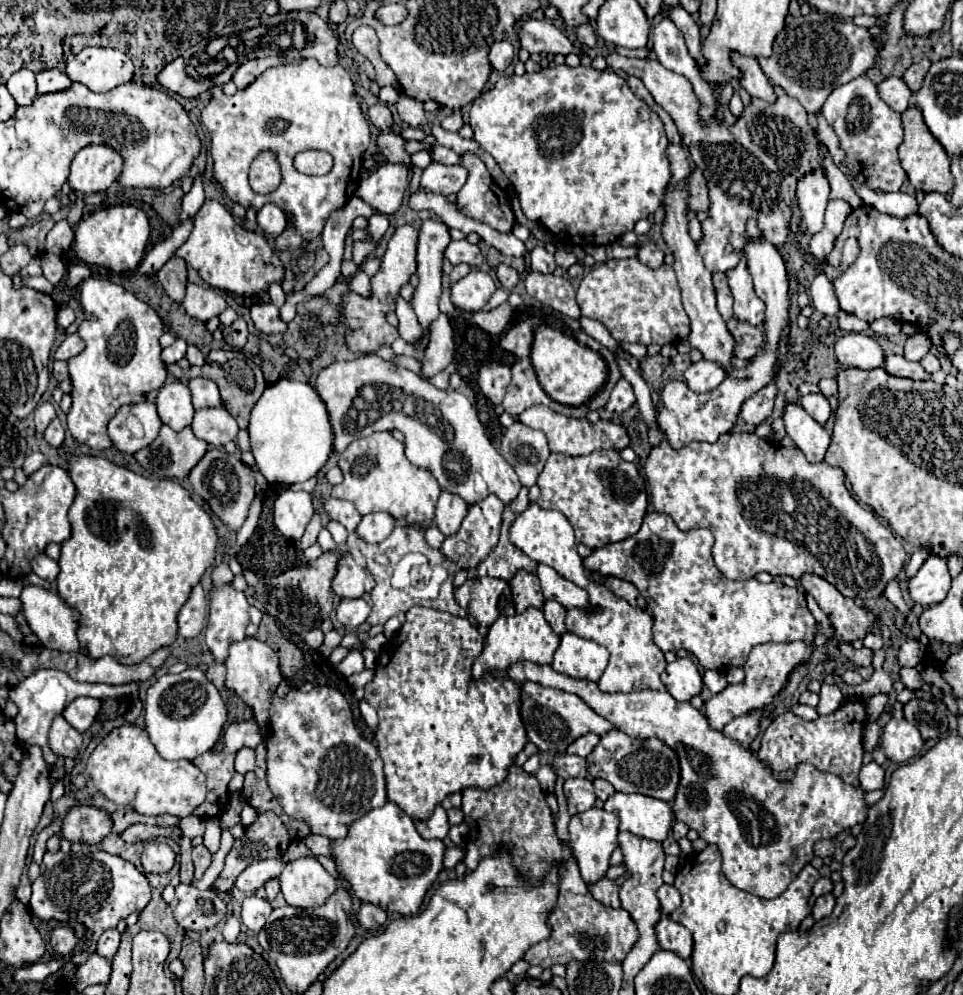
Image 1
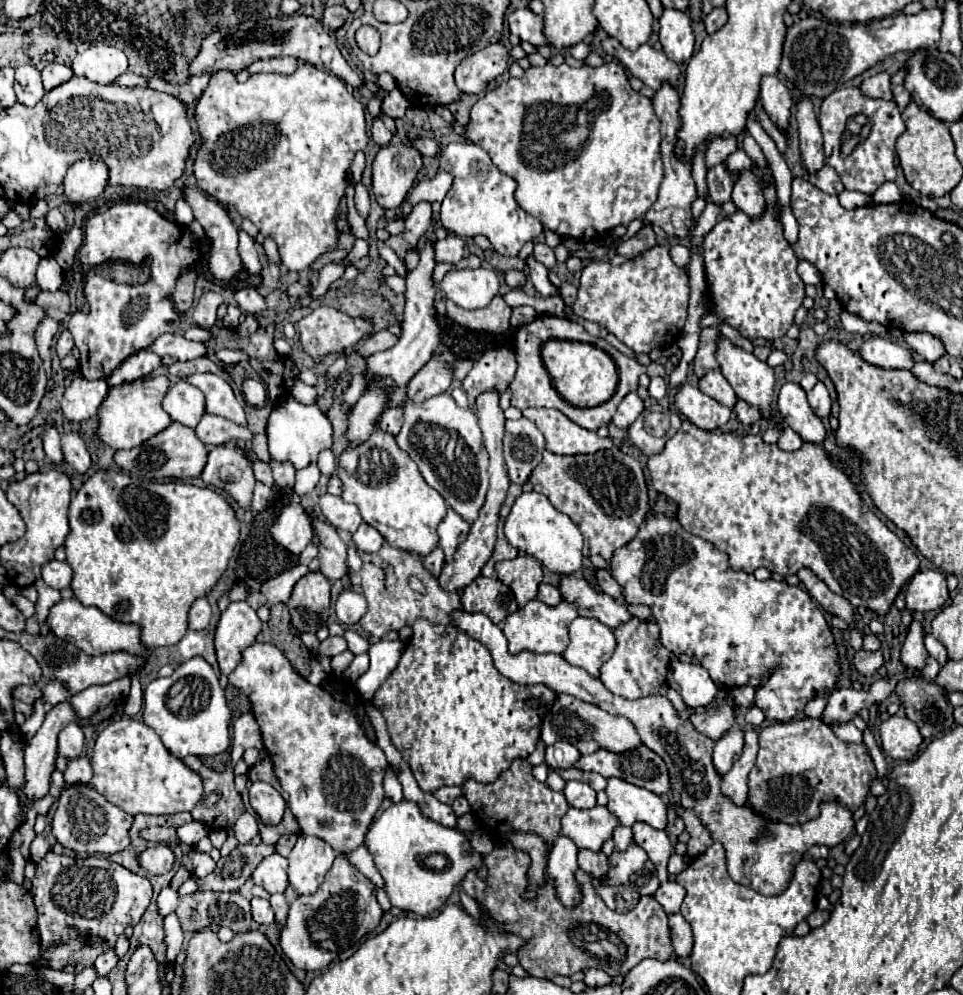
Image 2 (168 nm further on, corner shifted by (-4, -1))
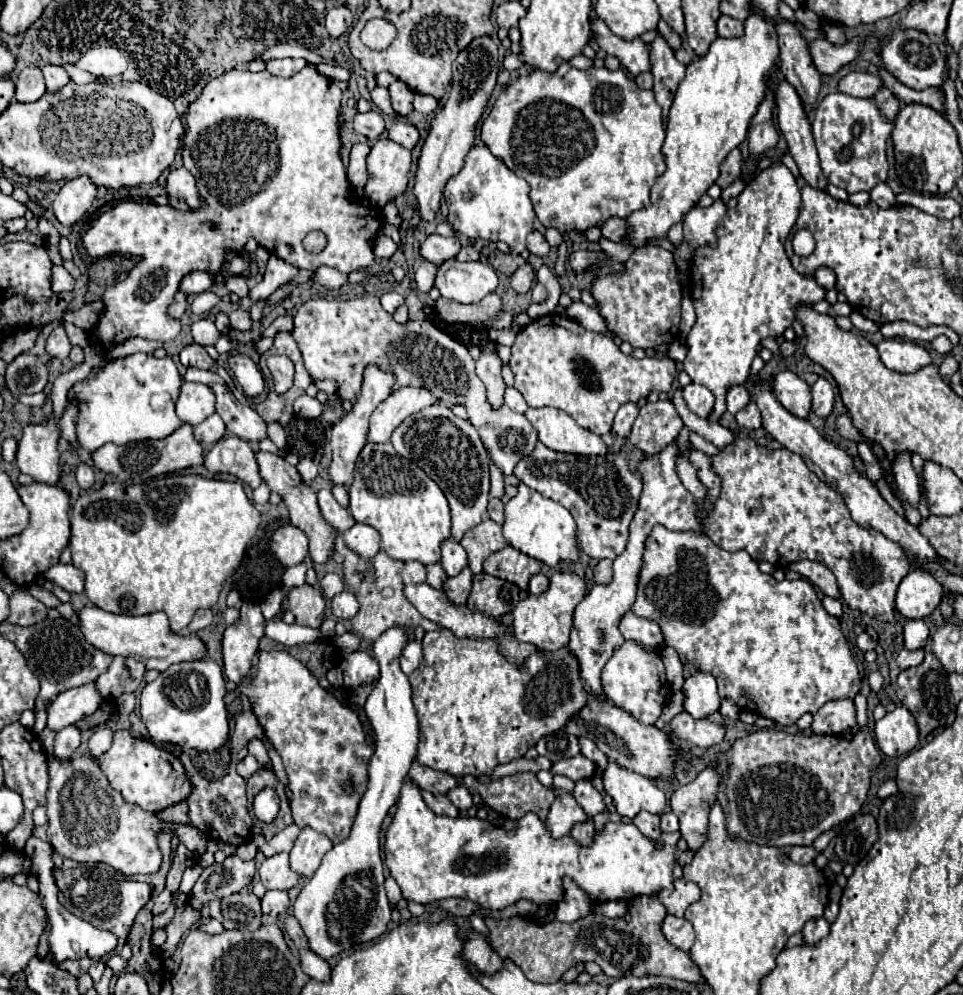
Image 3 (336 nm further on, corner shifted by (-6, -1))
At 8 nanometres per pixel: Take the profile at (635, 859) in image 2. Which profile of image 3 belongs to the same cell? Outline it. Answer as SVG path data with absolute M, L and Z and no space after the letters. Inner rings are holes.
M406 778L404 780L404 786L402 786L402 794L400 794L400 800L396 804L396 814L394 814L394 820L392 824L388 826L386 830L386 840L384 840L384 854L386 854L386 866L392 874L392 878L398 882L400 890L402 890L402 896L406 900L414 900L418 904L430 904L430 902L436 902L436 900L444 900L444 898L464 898L464 900L472 900L476 902L478 906L482 908L490 908L490 910L504 910L506 906L514 906L518 900L528 900L528 902L534 902L534 904L558 904L564 900L564 888L562 888L562 882L566 876L572 876L572 880L588 894L588 898L592 902L604 902L604 900L632 900L636 896L656 896L662 888L674 888L674 876L672 876L672 870L676 866L676 842L680 840L680 832L672 832L672 834L662 834L662 846L658 848L654 840L650 840L648 836L644 836L634 824L624 824L624 822L606 822L602 832L596 832L594 834L594 840L588 844L588 846L582 846L578 844L570 834L568 836L562 836L562 838L552 838L548 828L546 828L546 822L542 822L538 816L534 816L534 812L528 812L526 816L522 816L520 820L516 820L516 828L514 830L504 830L500 826L494 826L490 820L486 818L476 818L476 816L456 816L456 818L450 818L450 816L440 816L440 814L434 814L422 800L422 794L420 794L420 786L414 784L414 780Z

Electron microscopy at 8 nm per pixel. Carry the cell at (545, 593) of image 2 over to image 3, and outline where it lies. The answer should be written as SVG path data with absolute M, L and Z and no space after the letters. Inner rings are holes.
M534 574L530 578L530 584L528 584L530 594L542 594L546 588L548 588L548 578L544 574Z

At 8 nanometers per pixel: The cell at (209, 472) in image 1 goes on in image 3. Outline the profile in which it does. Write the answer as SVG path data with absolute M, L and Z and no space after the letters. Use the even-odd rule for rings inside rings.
M228 436L218 440L212 446L212 450L206 454L204 466L212 474L218 472L234 474L238 480L246 482L252 488L258 488L262 482L252 446L238 436Z

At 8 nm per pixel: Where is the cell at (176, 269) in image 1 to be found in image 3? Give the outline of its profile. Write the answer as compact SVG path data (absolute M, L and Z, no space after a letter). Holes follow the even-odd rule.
M176 292L174 300L172 300L170 308L168 308L168 316L172 316L172 318L180 318L180 316L184 314L184 310L186 310L186 294Z

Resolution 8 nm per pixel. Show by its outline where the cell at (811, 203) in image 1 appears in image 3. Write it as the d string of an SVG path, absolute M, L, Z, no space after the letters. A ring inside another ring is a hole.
M782 20L778 28L780 72L798 90L806 112L812 110L820 92L820 72L810 60L810 46L794 22Z

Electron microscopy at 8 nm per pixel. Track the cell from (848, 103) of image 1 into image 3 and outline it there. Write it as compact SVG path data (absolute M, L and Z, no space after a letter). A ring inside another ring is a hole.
M842 92L828 94L816 108L812 130L822 170L830 184L844 188L848 194L870 192L888 178L886 142L894 124L888 122L872 100L854 98Z

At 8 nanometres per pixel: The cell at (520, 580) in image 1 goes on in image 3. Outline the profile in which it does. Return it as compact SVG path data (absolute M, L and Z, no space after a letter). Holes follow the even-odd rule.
M506 546L484 560L484 572L496 578L514 582L522 590L526 590L530 576L540 572L540 562L518 552L512 546Z

